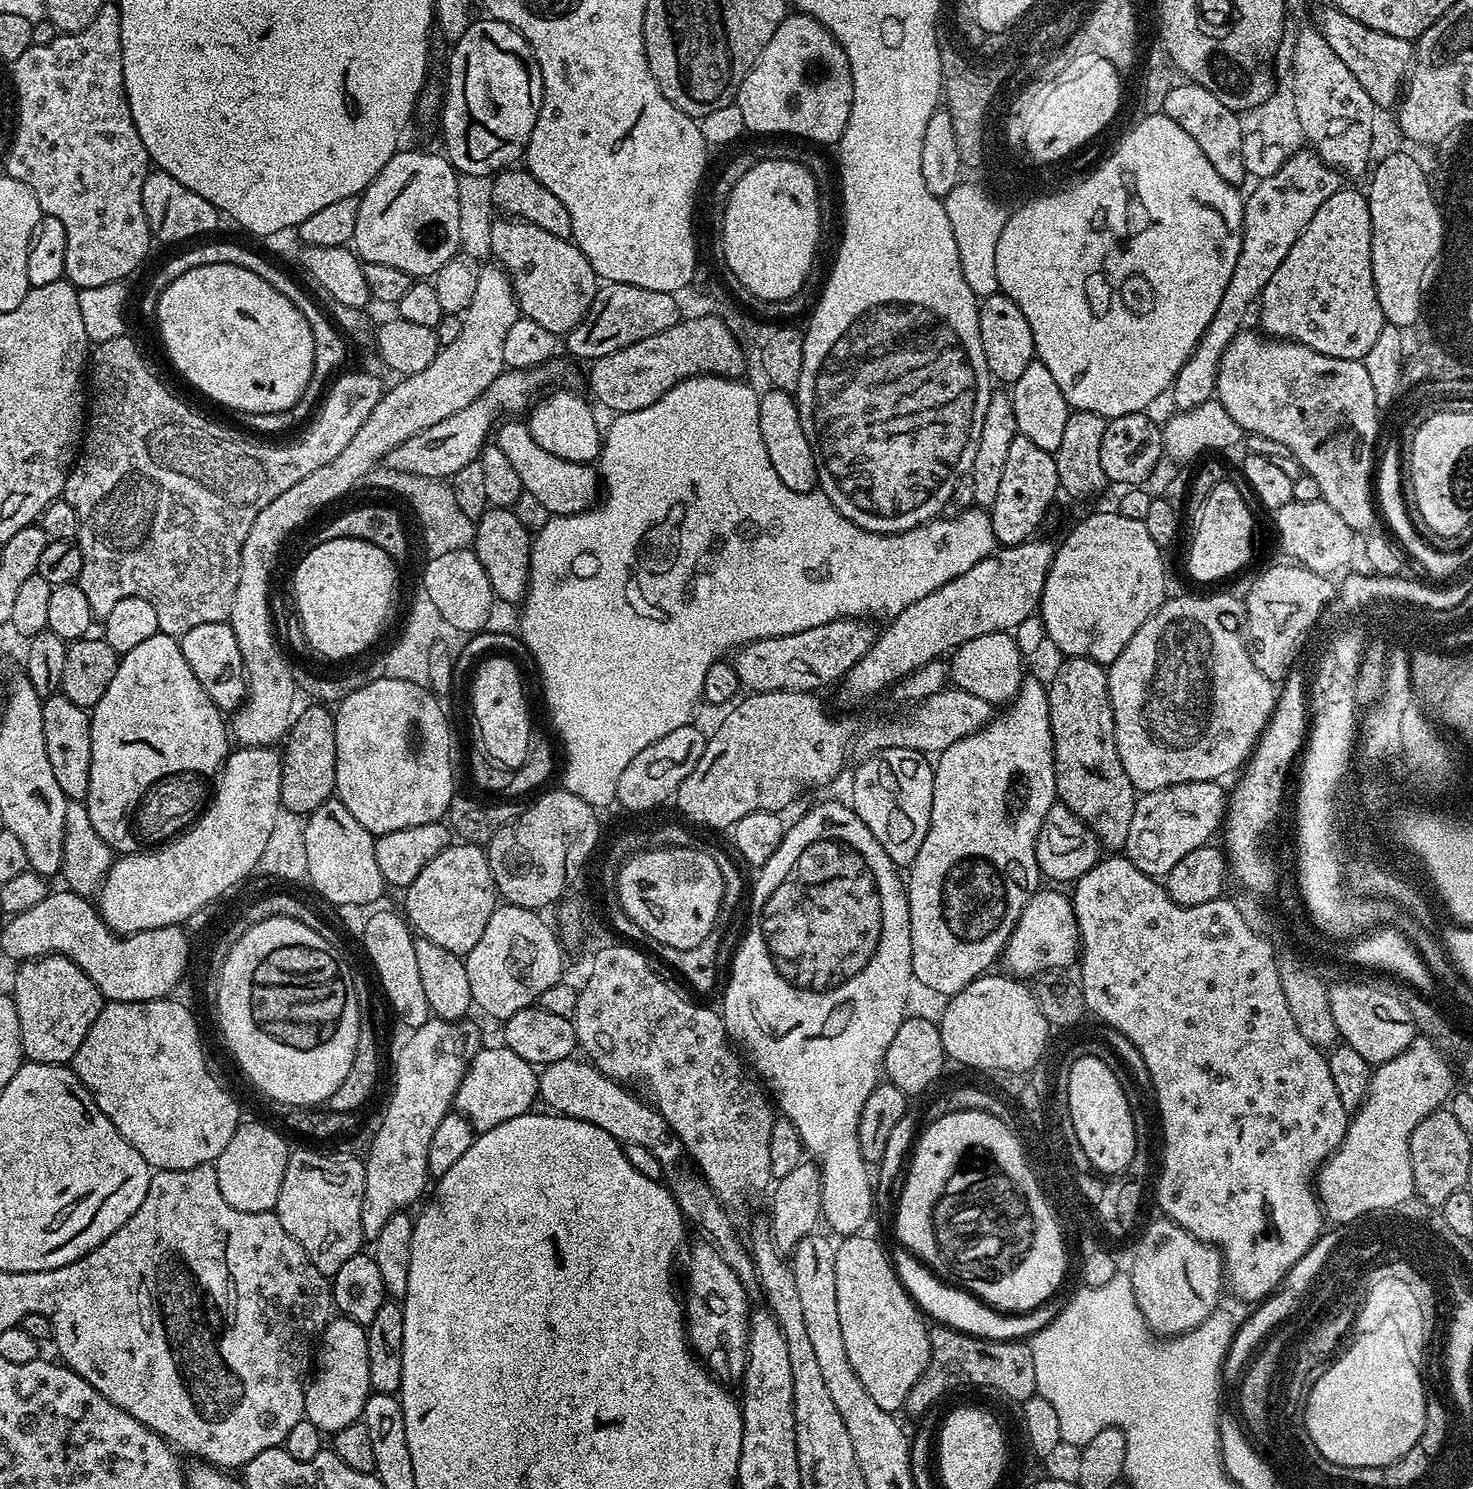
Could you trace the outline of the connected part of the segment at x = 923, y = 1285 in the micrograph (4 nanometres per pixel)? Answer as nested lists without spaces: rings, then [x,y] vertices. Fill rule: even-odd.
[[[898,1248],[898,1251],[893,1251],[892,1261],[896,1276],[902,1282],[904,1289],[929,1319],[932,1317],[936,1320],[935,1323],[943,1327],[958,1329],[968,1336],[983,1340],[1019,1341],[1021,1338],[1031,1337],[1050,1323],[1066,1307],[1070,1299],[1067,1293],[1064,1295],[1063,1291],[1056,1290],[1053,1291],[1051,1300],[1037,1304],[1031,1312],[1005,1314],[991,1305],[987,1305],[979,1297],[973,1296],[967,1289],[962,1289],[936,1276],[923,1261],[917,1259],[907,1249]]]

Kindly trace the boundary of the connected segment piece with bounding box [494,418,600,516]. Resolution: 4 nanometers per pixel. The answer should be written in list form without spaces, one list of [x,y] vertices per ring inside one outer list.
[[[509,419],[510,422],[497,427],[494,440],[498,447],[517,471],[525,492],[534,494],[542,506],[546,506],[549,514],[554,516],[569,516],[579,512],[587,512],[597,503],[600,492],[600,479],[593,465],[570,463],[569,461],[549,454],[533,440],[525,421]]]

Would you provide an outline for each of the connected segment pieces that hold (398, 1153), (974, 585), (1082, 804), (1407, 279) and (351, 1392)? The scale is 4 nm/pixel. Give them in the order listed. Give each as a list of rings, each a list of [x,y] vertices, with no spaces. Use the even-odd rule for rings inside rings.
[[[429,1018],[425,1024],[411,1029],[408,1041],[400,1048],[400,1053],[396,1056],[396,1081],[392,1084],[392,1097],[388,1100],[388,1109],[384,1112],[384,1125],[376,1128],[376,1137],[370,1146],[367,1157],[364,1160],[364,1201],[362,1202],[362,1234],[365,1241],[371,1242],[378,1238],[378,1233],[386,1226],[389,1220],[396,1212],[402,1212],[411,1209],[411,1204],[419,1198],[424,1192],[424,1187],[430,1184],[428,1175],[428,1167],[426,1166],[426,1150],[430,1146],[430,1138],[434,1135],[434,1129],[438,1127],[438,1122],[442,1122],[442,1118],[446,1118],[448,1113],[453,1111],[454,1101],[456,1099],[456,1090],[460,1085],[460,1080],[464,1077],[464,1072],[468,1068],[468,1063],[474,1058],[474,1054],[480,1051],[482,1041],[480,1041],[480,1032],[471,1024],[471,1019],[462,1020],[437,1020]]]
[[[1033,538],[1024,541],[1023,544],[997,547],[996,551],[991,552],[986,558],[982,558],[982,562],[970,566],[970,570],[966,570],[966,574],[938,586],[938,590],[926,594],[926,598],[918,598],[918,602],[910,602],[910,606],[906,606],[906,610],[891,617],[887,621],[888,629],[877,635],[872,648],[866,650],[866,654],[862,654],[862,658],[858,658],[854,667],[846,673],[843,680],[839,681],[841,702],[860,704],[863,700],[878,695],[883,688],[891,689],[911,672],[917,672],[919,668],[925,668],[926,665],[955,652],[958,646],[970,642],[970,638],[982,638],[982,634],[1012,632],[1019,629],[1023,625],[1020,623],[1031,612],[1033,615],[1039,609],[1042,590],[1046,586],[1046,574],[1050,570],[1052,559],[1056,557],[1054,544],[1040,539]]]
[[[1069,656],[1061,661],[1052,681],[1046,684],[1056,794],[1059,803],[1080,817],[1105,849],[1120,850],[1125,847],[1130,833],[1138,793],[1130,778],[1126,778],[1122,758],[1118,758],[1108,674],[1105,665],[1085,656]]]
[[[1402,150],[1379,161],[1371,169],[1371,176],[1366,195],[1372,227],[1372,277],[1378,306],[1382,306],[1387,323],[1404,329],[1416,316],[1417,297],[1424,289],[1420,276],[1440,242],[1440,221],[1416,164],[1405,159]]]
[[[341,1315],[329,1320],[319,1333],[314,1371],[304,1389],[304,1415],[325,1434],[342,1430],[342,1426],[350,1426],[363,1417],[366,1398],[372,1392],[367,1337],[365,1325]]]

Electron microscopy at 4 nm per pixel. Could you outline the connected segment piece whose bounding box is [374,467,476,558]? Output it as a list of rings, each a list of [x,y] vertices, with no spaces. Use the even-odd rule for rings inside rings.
[[[380,468],[374,477],[384,488],[389,488],[396,496],[407,496],[411,500],[414,512],[422,528],[422,538],[430,558],[450,554],[453,550],[469,548],[475,543],[475,521],[463,515],[454,502],[451,483],[434,477],[422,477],[421,474],[396,472],[390,468]],[[432,507],[439,510],[432,510]]]

